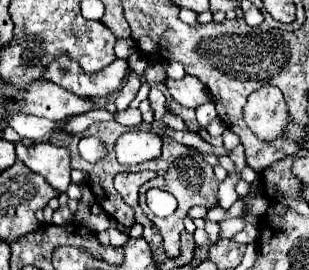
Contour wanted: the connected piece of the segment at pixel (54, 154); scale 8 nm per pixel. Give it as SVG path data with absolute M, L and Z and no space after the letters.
M48 141L36 143L32 147L24 147L22 143L16 143L16 155L28 169L42 175L58 193L66 193L70 185L68 149L56 147Z

